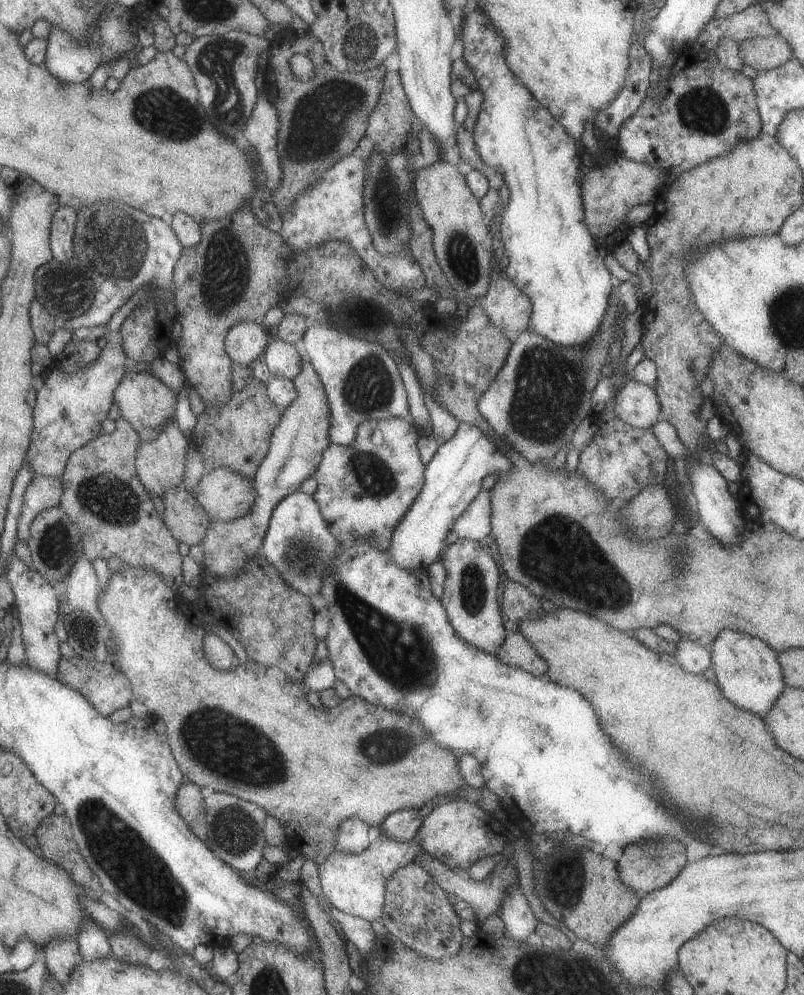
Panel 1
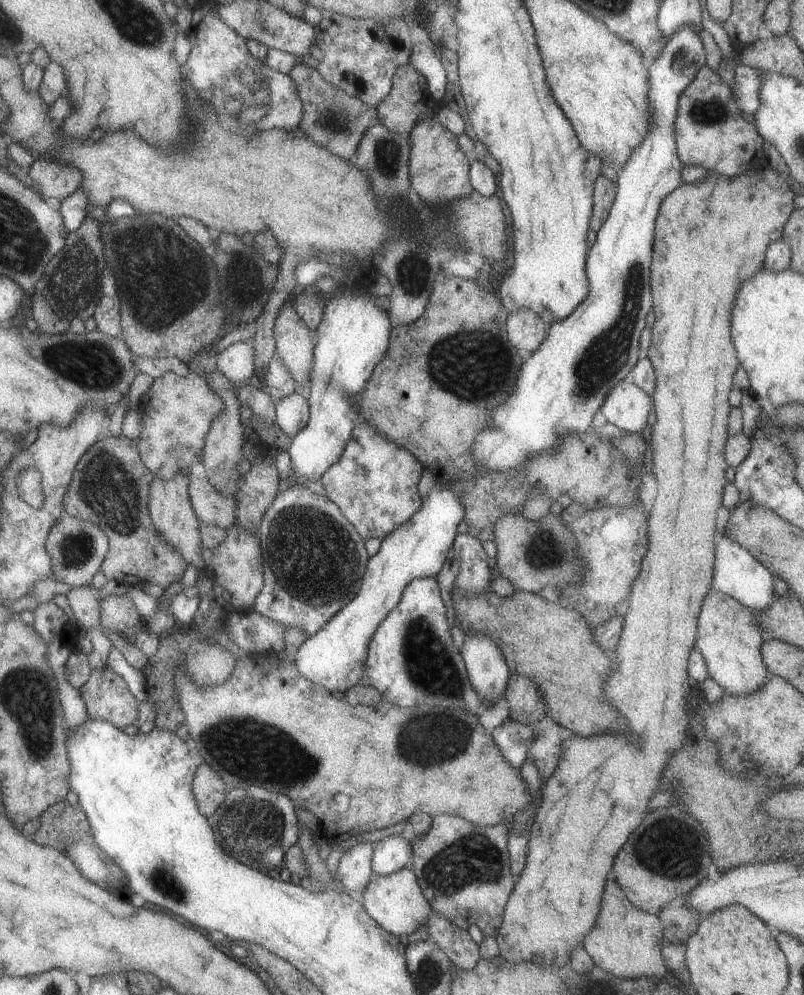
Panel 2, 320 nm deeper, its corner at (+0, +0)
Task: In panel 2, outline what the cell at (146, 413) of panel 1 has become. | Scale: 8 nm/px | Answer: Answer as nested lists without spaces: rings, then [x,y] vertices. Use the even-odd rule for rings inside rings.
[[[197,371],[188,376],[165,372],[163,376],[152,379],[140,405],[141,430],[136,446],[143,466],[153,477],[161,480],[169,480],[180,471],[188,476],[191,468],[201,463],[205,436],[211,420],[223,410],[223,402],[211,392]]]

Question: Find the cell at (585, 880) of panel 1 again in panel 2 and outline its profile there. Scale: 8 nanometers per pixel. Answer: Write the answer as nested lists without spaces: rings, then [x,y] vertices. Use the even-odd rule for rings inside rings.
[[[615,881],[607,882],[600,902],[597,922],[583,936],[581,942],[593,964],[605,972],[611,972],[617,978],[663,976],[665,966],[660,956],[663,926],[658,918],[654,914],[634,908]]]

